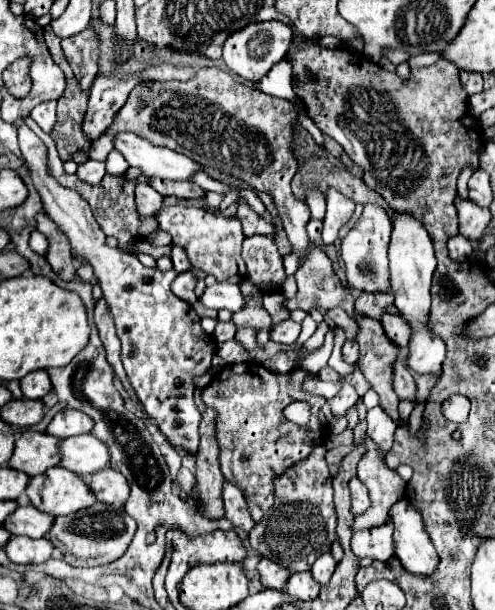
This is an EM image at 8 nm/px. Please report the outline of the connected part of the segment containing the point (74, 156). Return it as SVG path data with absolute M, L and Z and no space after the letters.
M45 26L45 42L47 42L47 46L49 46L49 52L51 52L53 60L63 68L65 78L67 78L67 90L65 90L65 94L57 100L57 122L55 122L53 130L51 130L51 138L53 138L55 144L57 144L57 152L59 152L59 158L61 158L61 160L73 160L73 162L77 162L77 164L83 164L83 162L89 160L89 150L91 150L91 144L93 144L91 138L89 138L89 136L83 132L83 128L81 128L81 126L83 126L83 118L85 118L85 110L87 110L87 102L89 102L89 94L87 94L85 90L81 90L77 78L73 76L73 72L71 72L67 60L65 60L65 54L63 54L63 50L61 50L61 38L57 38L57 36L53 34L51 26Z

